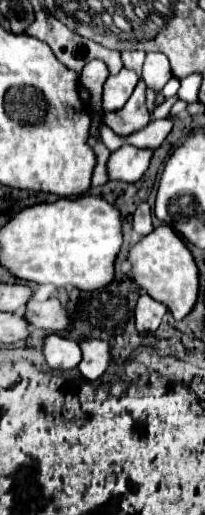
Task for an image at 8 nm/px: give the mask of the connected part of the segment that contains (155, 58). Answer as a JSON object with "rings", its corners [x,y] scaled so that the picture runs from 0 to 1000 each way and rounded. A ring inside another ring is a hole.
{"rings":[[[727,101],[717,113],[707,113],[698,144],[688,144],[688,151],[707,155],[707,163],[717,163],[727,171],[746,171],[746,175],[717,171],[717,206],[727,206],[727,214],[746,214],[756,202],[766,202],[766,206],[795,202],[795,194],[805,194],[795,183],[776,183],[776,198],[756,198],[756,186],[766,186],[766,179],[824,159],[834,148],[844,148],[844,144],[834,144],[834,136],[824,136],[824,117],[815,117],[815,109],[805,109],[805,105],[776,105],[776,101]]]}

